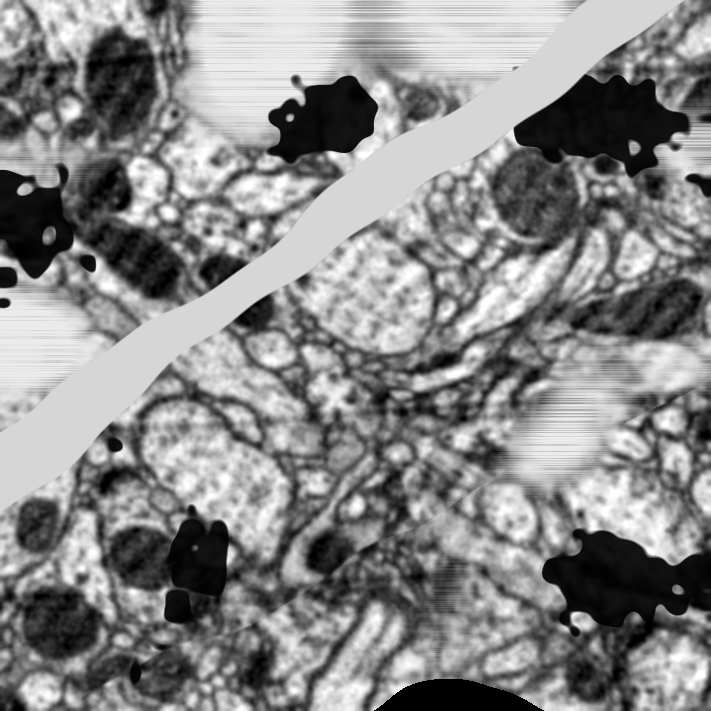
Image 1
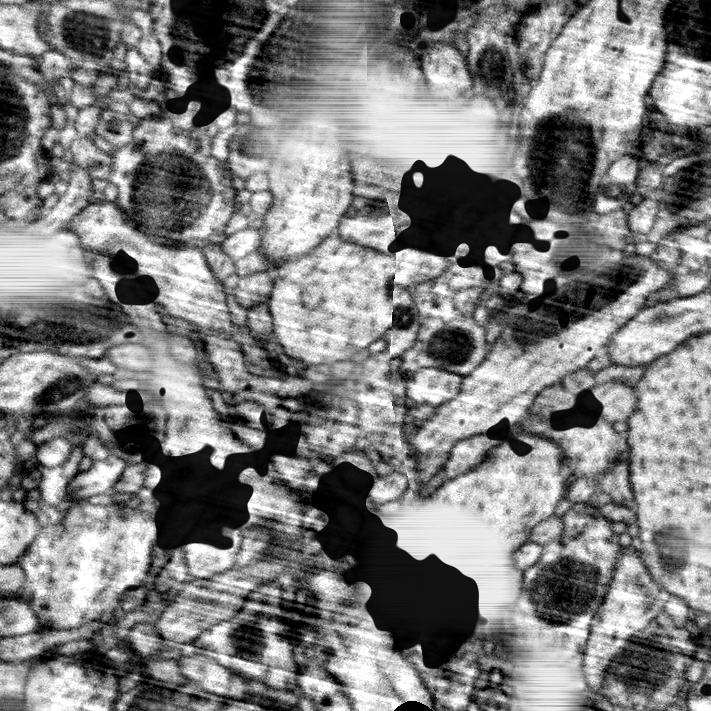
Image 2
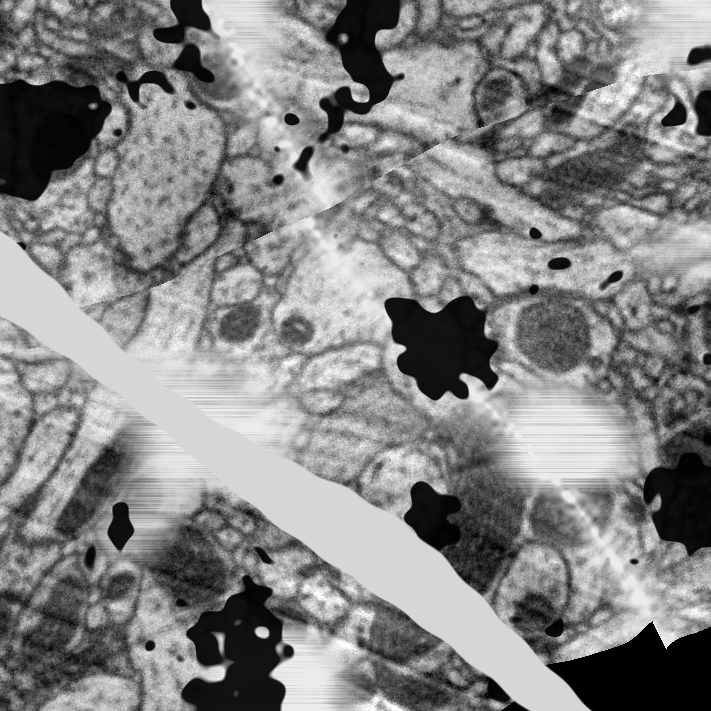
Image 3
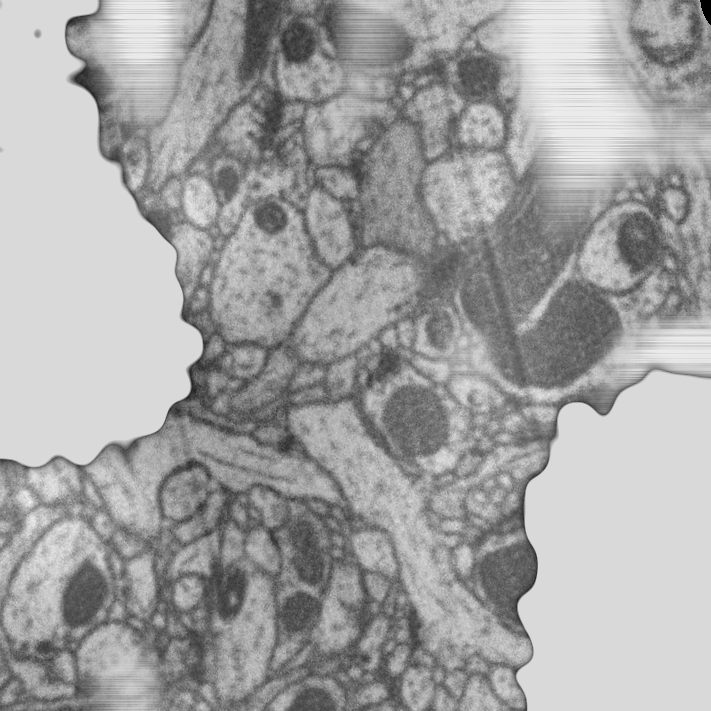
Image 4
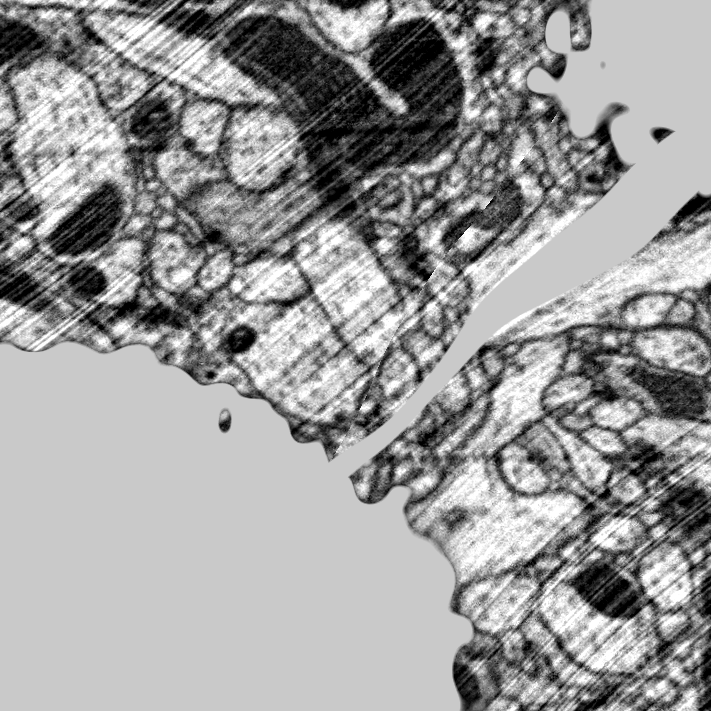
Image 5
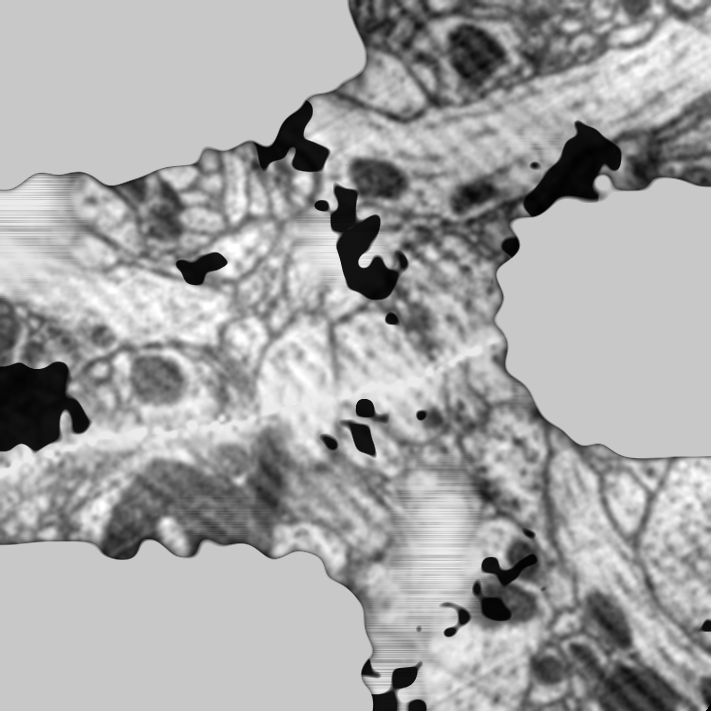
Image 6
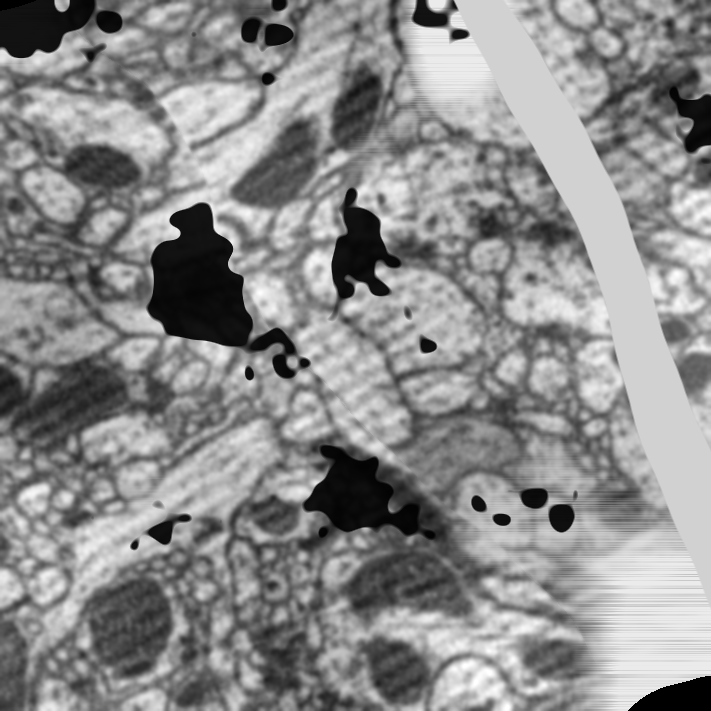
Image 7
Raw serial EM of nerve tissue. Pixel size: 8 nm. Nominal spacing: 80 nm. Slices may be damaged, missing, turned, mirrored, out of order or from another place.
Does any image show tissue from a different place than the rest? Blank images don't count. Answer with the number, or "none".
none

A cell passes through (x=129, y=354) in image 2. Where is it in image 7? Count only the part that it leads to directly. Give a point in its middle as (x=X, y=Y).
(x=190, y=377)

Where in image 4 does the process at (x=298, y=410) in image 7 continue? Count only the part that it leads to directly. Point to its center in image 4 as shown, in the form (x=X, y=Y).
(x=341, y=380)

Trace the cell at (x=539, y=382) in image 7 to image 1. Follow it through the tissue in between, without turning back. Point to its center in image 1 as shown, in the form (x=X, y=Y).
(x=202, y=160)

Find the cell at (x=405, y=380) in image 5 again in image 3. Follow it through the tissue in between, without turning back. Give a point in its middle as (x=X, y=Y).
(x=403, y=253)

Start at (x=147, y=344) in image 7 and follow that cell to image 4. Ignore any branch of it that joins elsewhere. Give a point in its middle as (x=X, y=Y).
(x=259, y=548)

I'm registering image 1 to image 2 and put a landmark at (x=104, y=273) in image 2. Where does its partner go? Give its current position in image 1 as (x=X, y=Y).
(x=599, y=269)

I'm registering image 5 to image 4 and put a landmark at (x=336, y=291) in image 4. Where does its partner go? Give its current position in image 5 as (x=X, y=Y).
(x=325, y=288)

